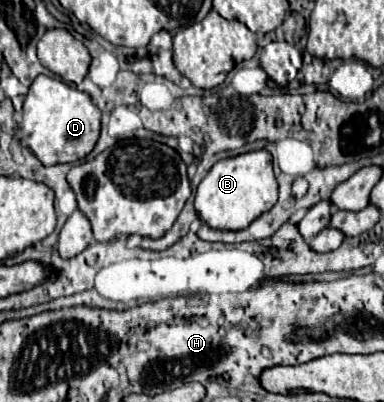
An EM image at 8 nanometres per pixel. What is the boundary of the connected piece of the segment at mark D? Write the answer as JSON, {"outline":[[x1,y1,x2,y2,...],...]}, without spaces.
{"outline":[[47,75,35,77,23,103,21,143,35,153,43,165,75,163,85,159,101,133,101,111,85,91]]}

